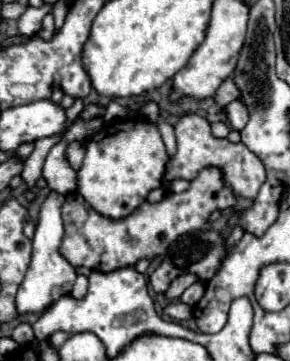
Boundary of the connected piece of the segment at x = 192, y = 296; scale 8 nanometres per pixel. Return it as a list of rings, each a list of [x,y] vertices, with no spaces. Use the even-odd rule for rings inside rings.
[[[196,282],[196,284],[192,284],[192,286],[180,296],[180,300],[182,300],[184,304],[188,304],[188,306],[196,306],[202,296],[204,296],[204,284],[202,284],[202,282]]]

